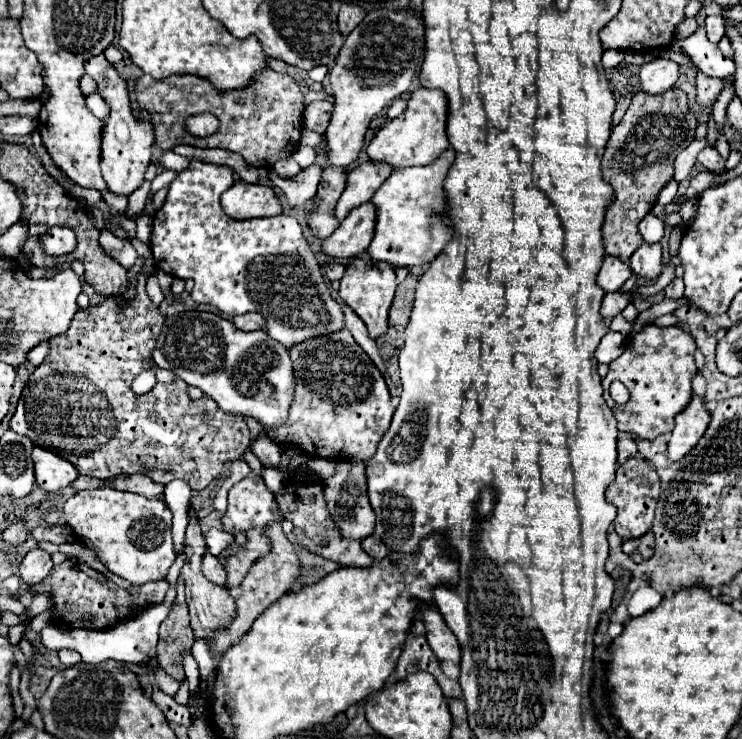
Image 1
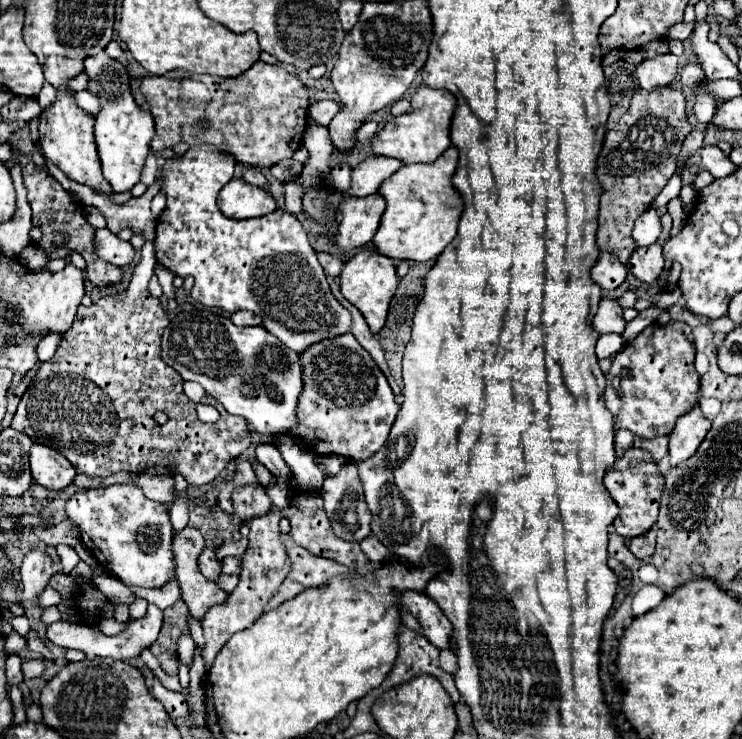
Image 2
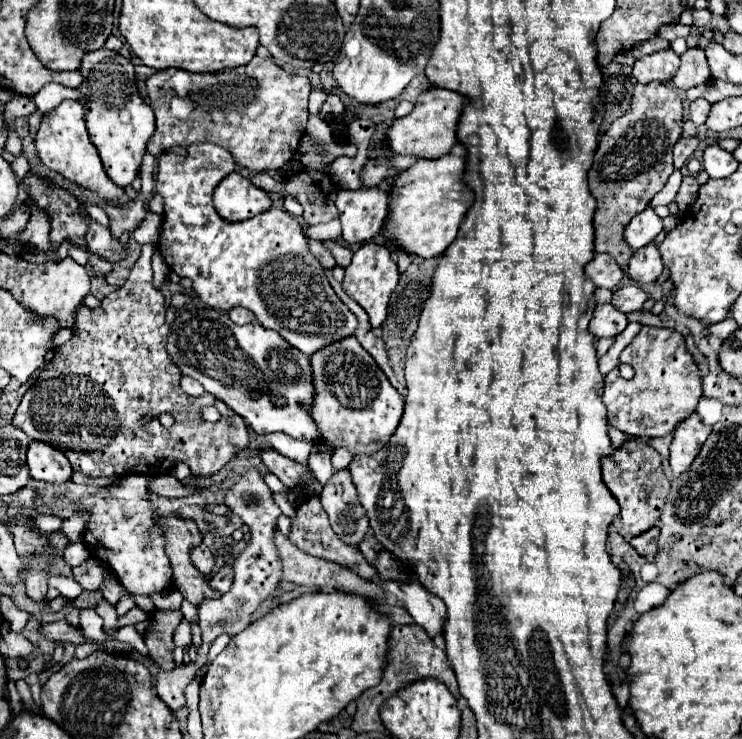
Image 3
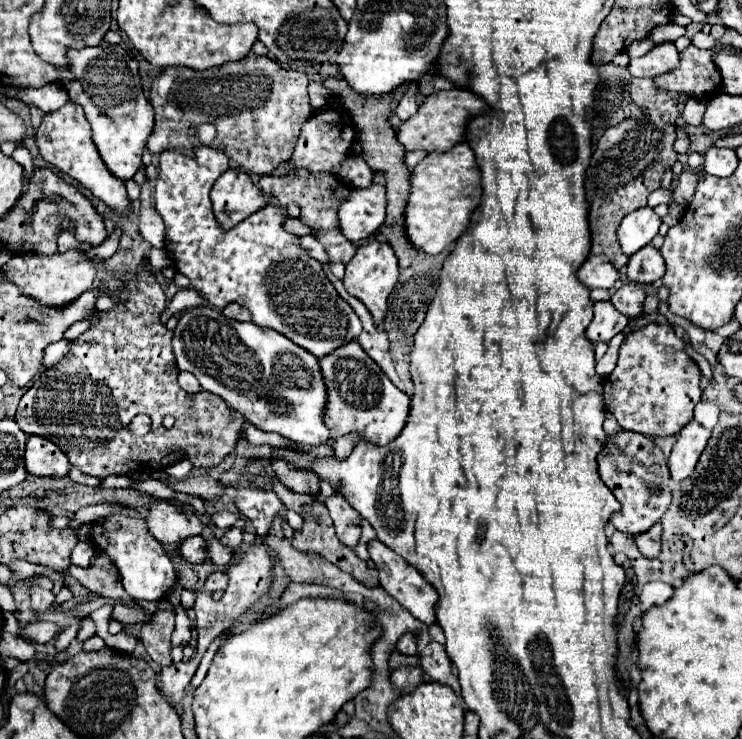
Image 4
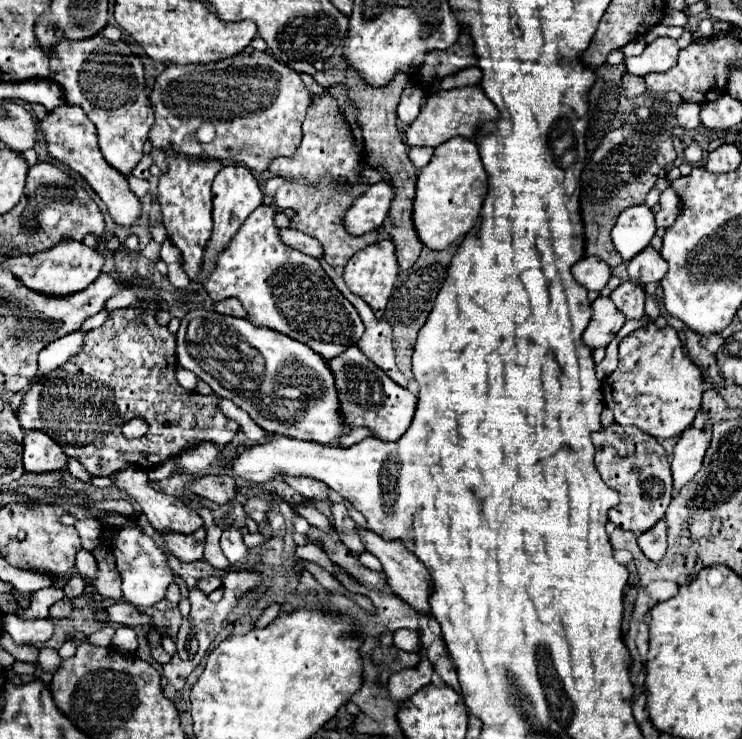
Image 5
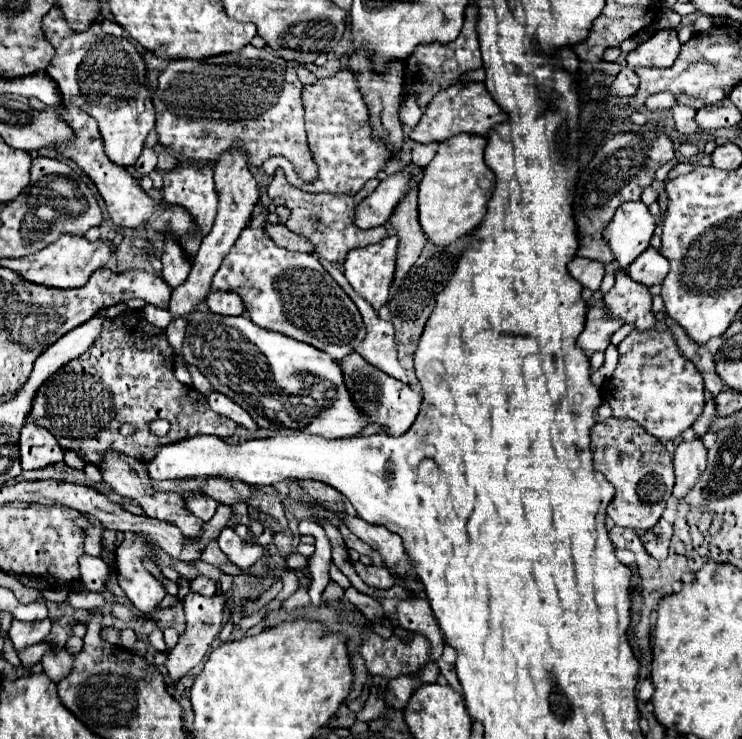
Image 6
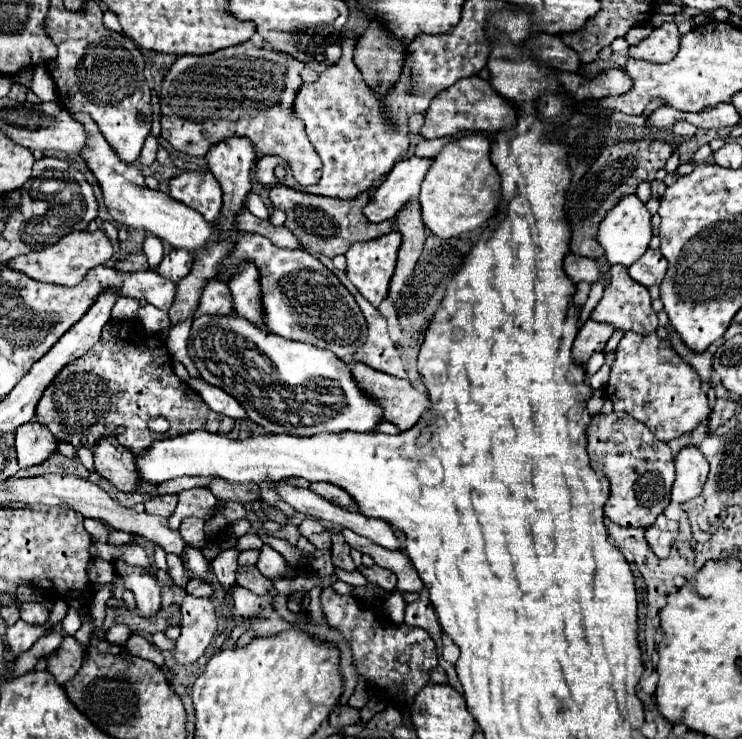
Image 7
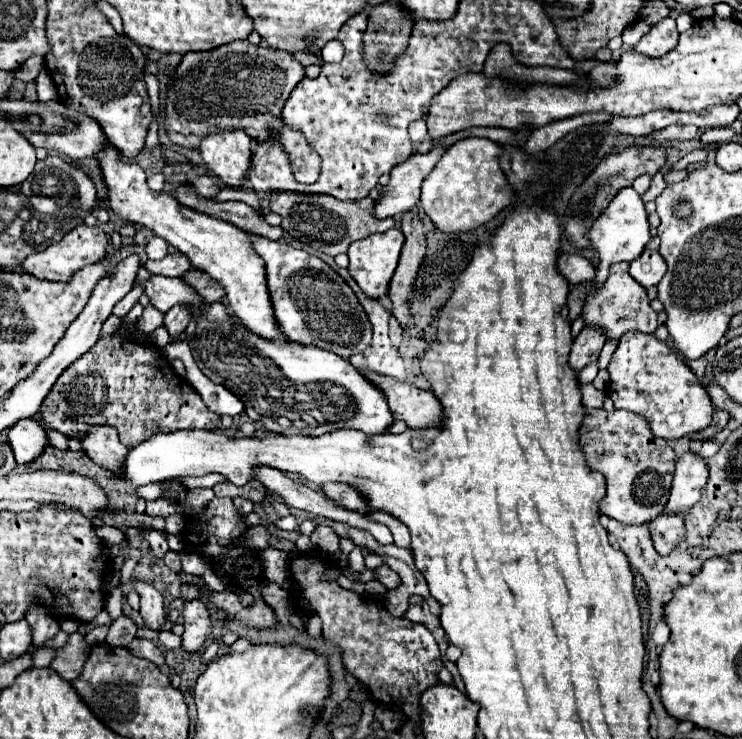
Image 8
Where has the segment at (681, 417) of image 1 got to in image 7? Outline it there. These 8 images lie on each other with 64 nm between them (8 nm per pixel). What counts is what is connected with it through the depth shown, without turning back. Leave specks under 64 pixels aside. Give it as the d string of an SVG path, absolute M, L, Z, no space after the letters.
M684 446L674 458L676 466L676 482L672 486L672 502L686 502L700 494L706 476L708 476L708 460L700 452L698 446Z

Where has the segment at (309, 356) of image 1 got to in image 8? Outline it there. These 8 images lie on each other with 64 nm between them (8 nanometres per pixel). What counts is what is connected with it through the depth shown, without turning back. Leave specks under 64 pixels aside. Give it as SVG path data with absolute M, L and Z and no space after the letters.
M360 370L360 374L386 396L394 420L406 422L408 428L434 426L440 422L440 404L432 392L418 390L406 380L380 376L376 372Z

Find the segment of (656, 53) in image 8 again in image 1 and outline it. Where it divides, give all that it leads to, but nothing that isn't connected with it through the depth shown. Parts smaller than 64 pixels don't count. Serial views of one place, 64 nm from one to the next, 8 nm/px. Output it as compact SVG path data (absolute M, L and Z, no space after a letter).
M656 58L650 64L644 64L640 68L640 82L642 90L648 94L662 94L676 86L678 80L678 64L672 60Z

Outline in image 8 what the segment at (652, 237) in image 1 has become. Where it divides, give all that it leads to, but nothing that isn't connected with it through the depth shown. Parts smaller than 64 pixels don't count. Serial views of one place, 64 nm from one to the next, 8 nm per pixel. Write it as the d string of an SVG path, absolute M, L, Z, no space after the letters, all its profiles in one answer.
M624 188L616 194L616 200L612 200L612 204L600 216L600 220L596 220L596 224L592 226L590 240L600 254L600 264L596 270L598 284L604 284L604 280L608 278L610 264L632 262L644 252L644 248L650 240L650 226L648 226L648 214L644 210L644 202L634 188Z

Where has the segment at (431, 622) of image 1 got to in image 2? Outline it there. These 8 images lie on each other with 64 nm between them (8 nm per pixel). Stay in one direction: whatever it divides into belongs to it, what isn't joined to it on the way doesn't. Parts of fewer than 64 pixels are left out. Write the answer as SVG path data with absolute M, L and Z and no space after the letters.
M408 590L402 594L402 606L418 618L422 632L430 640L430 644L434 644L438 650L452 648L452 624L448 624L448 618L444 618L444 614L430 596Z

